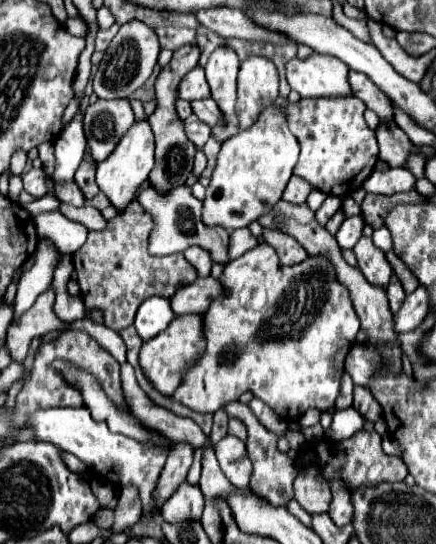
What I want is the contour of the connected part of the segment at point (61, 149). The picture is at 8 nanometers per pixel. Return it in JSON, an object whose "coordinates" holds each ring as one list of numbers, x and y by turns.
{"coordinates":[[81,110,77,116,63,128,59,134,59,140,53,142,55,146,55,158,57,158,57,168,53,174,53,180,73,180,75,168,83,162,83,156,87,152,87,140,83,132,83,114]]}

